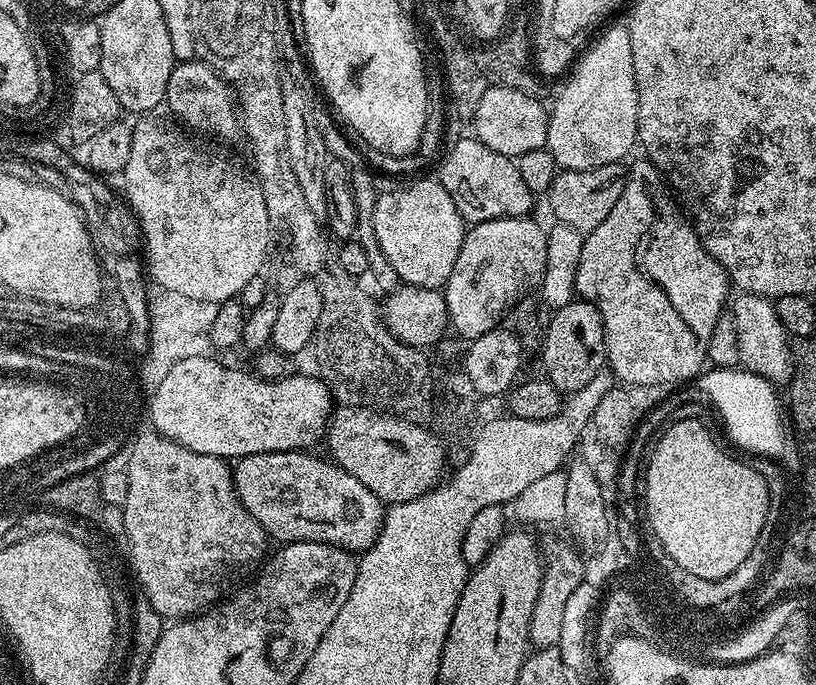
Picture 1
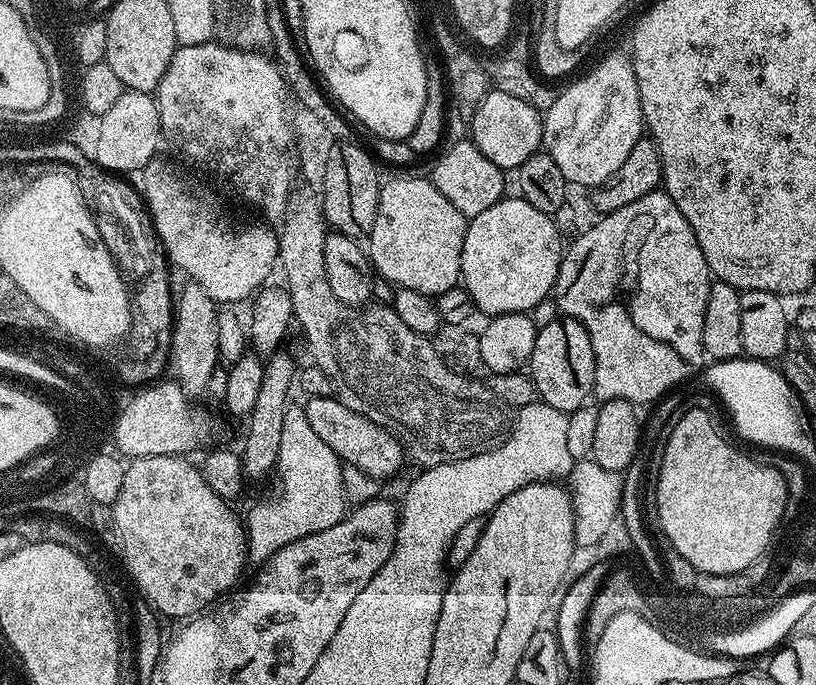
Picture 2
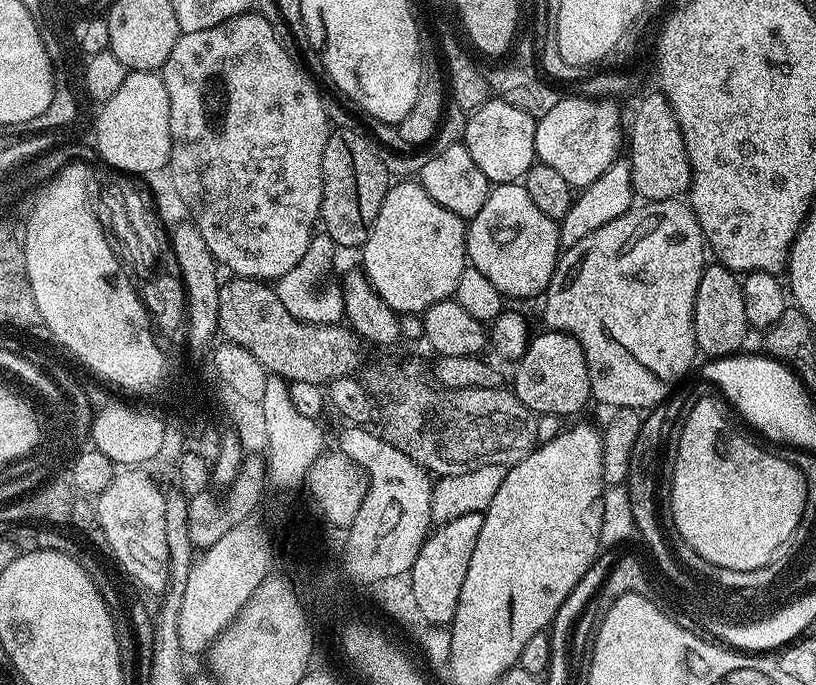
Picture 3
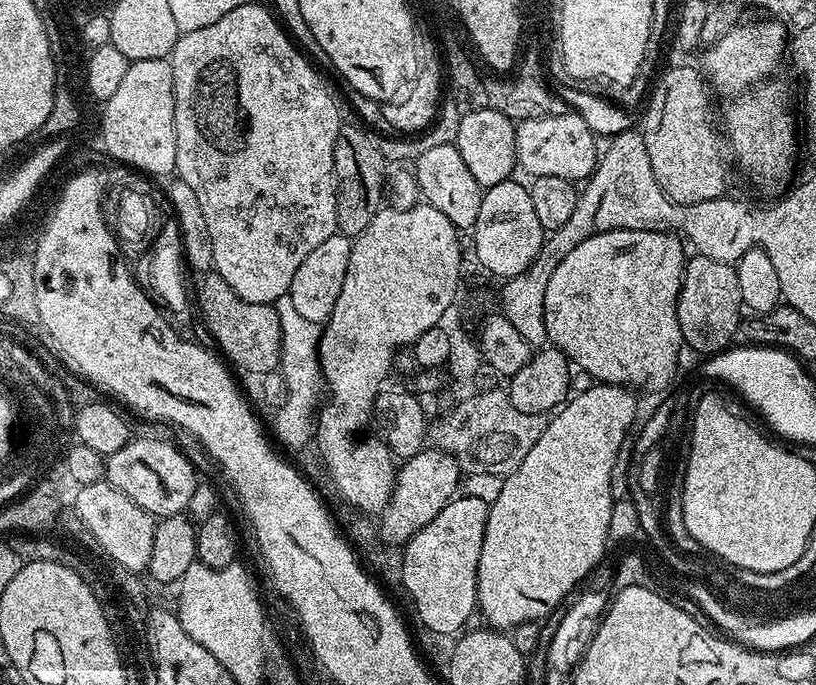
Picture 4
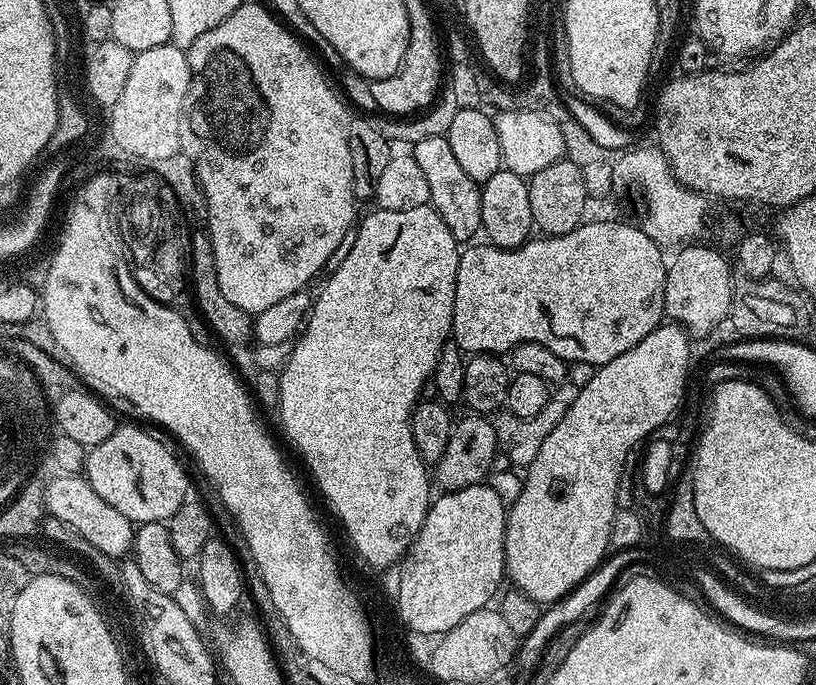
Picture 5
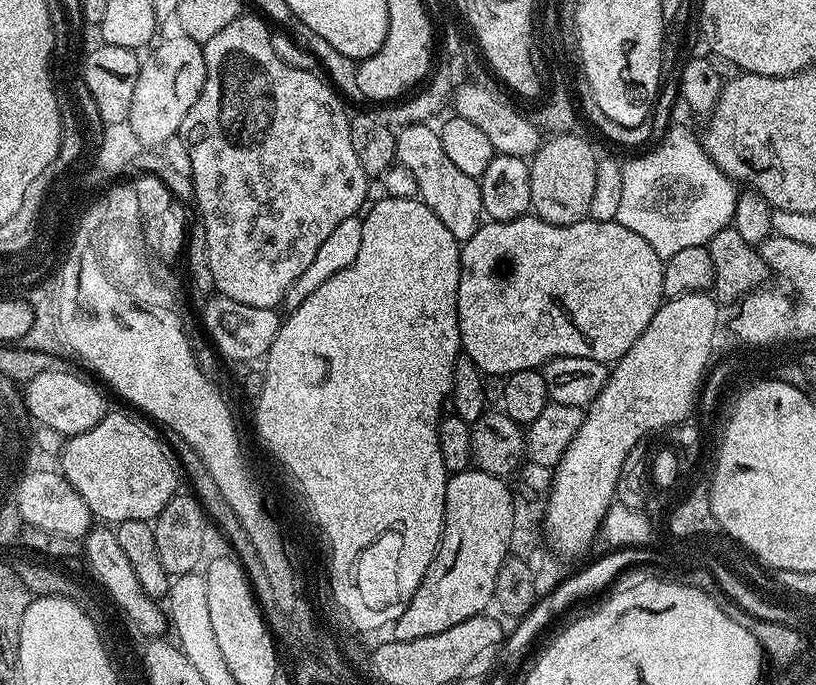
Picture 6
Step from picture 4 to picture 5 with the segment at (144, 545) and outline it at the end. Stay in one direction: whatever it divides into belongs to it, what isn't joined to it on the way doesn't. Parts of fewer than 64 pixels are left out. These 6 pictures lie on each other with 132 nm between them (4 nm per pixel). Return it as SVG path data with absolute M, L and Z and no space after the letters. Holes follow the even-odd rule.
M56 474L49 479L44 494L44 507L47 515L60 518L67 527L96 546L103 554L110 557L127 557L132 550L134 525L126 518L126 514L114 510L110 502L98 498L83 475Z

